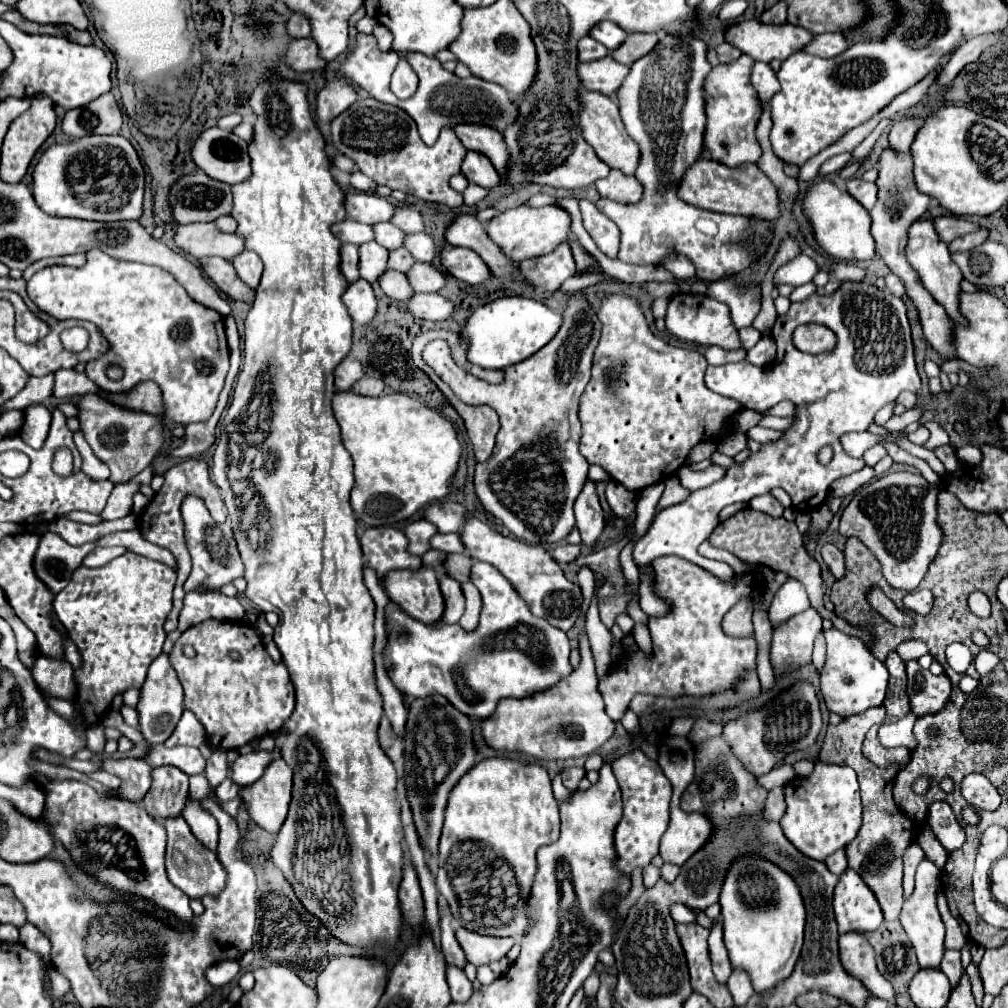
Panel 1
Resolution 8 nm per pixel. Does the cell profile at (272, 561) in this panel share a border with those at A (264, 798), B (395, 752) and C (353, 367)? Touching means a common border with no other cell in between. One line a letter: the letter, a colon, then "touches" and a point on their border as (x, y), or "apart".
A: touches (291, 790)
B: touches (379, 743)
C: touches (333, 371)

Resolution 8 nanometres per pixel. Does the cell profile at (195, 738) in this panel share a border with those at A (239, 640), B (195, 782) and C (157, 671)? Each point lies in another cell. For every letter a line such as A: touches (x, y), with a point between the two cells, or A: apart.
A: touches (198, 721)
B: apart
C: touches (175, 726)

